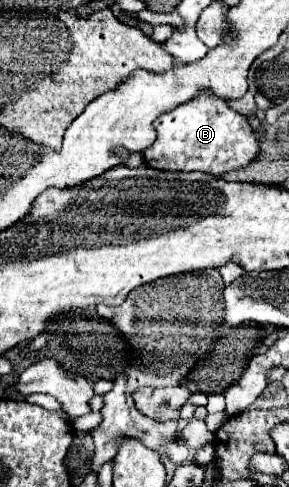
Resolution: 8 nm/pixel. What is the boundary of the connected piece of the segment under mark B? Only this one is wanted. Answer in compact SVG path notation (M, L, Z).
M201 92L197 98L173 108L171 112L155 120L157 140L143 154L145 164L155 170L193 172L201 170L213 176L239 170L259 158L259 140L253 136L253 128L247 118L229 108L221 98Z

